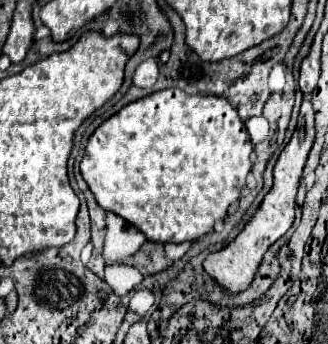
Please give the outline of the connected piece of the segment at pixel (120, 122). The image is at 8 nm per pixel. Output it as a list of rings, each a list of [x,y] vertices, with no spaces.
[[[165,89],[125,105],[93,131],[81,159],[81,175],[105,211],[117,213],[143,231],[147,239],[183,243],[195,241],[209,233],[215,221],[225,219],[229,205],[239,199],[245,187],[245,177],[251,171],[251,151],[249,133],[235,105],[223,97],[187,95],[181,89]]]

